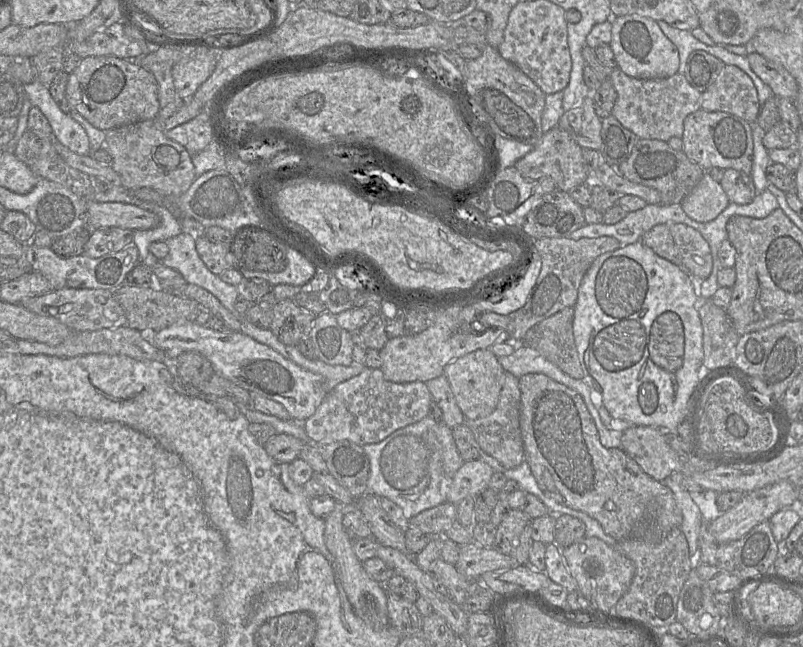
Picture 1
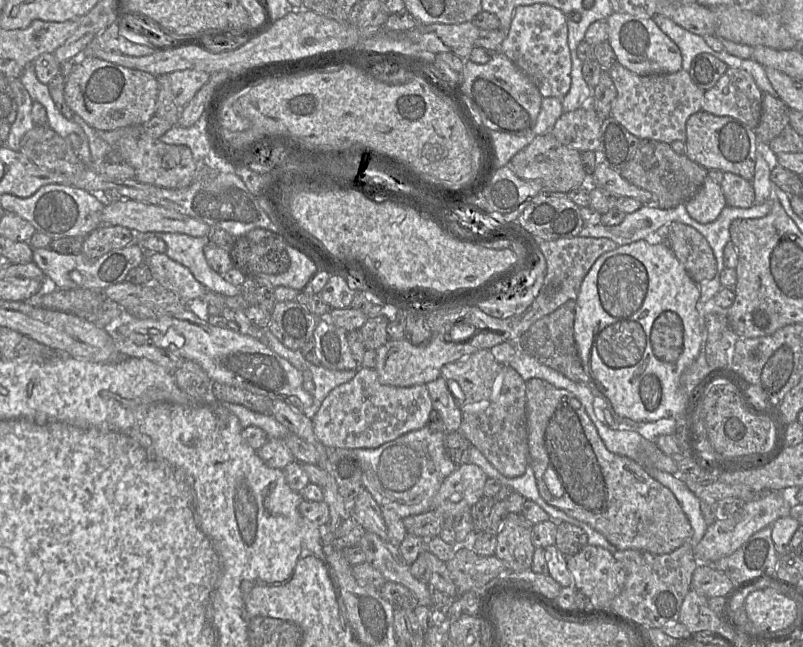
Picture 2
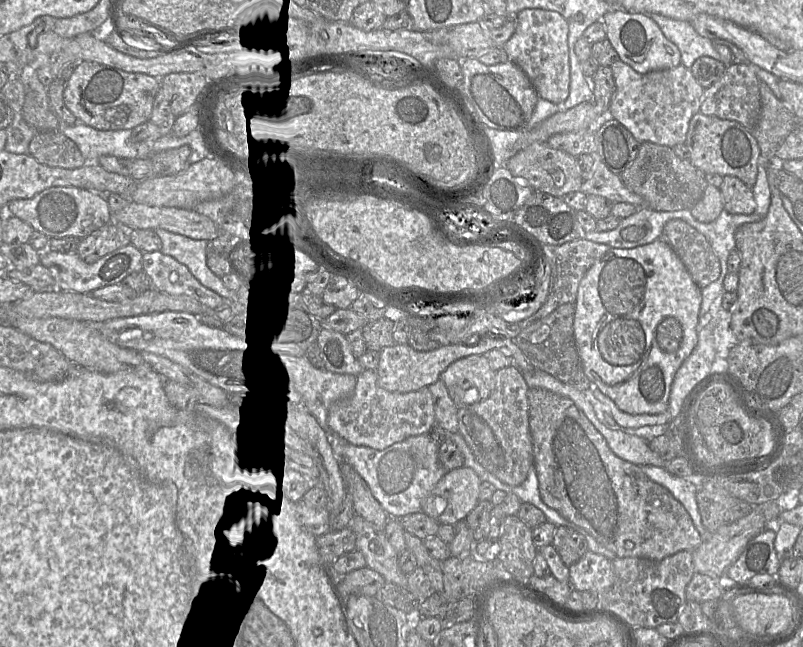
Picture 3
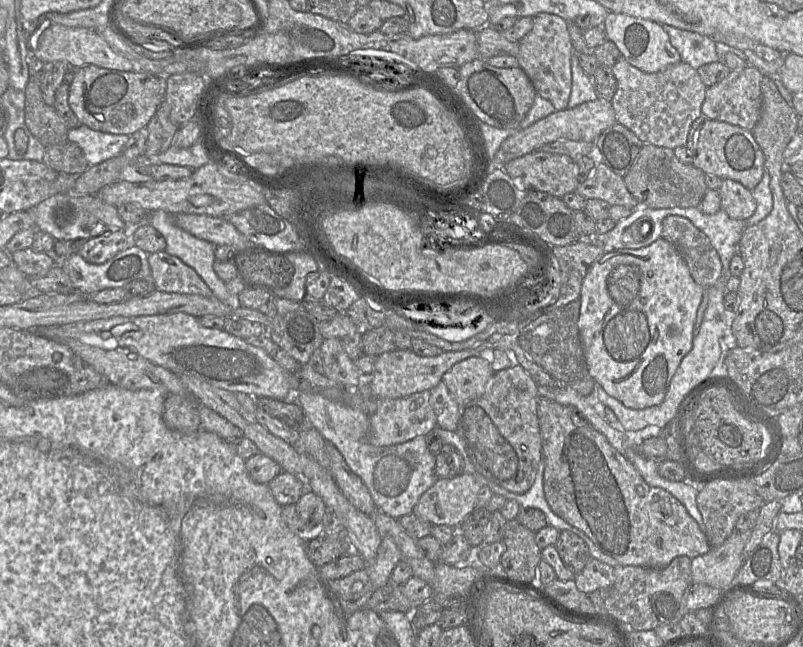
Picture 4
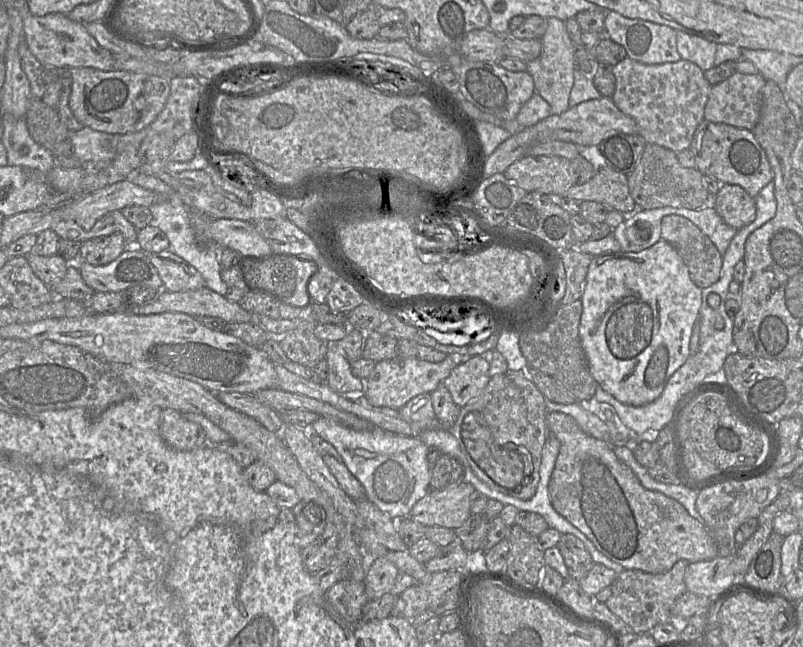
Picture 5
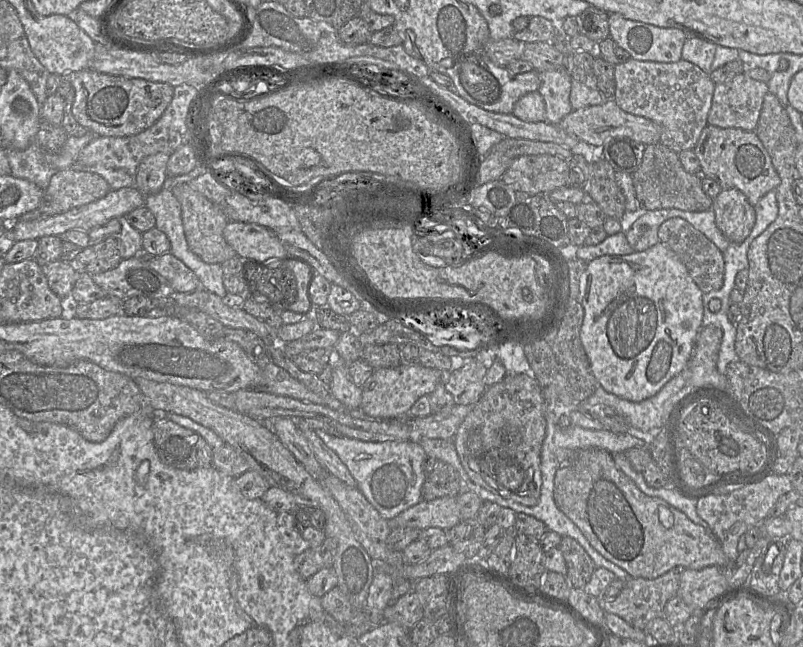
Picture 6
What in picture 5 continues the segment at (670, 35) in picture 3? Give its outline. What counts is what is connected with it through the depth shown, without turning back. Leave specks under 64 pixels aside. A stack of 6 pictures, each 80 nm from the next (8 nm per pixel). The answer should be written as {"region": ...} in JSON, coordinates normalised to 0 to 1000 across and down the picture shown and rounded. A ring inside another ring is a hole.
{"region":[[[843,46],[843,77],[849,93],[862,96],[875,111],[889,104],[893,68]]]}

